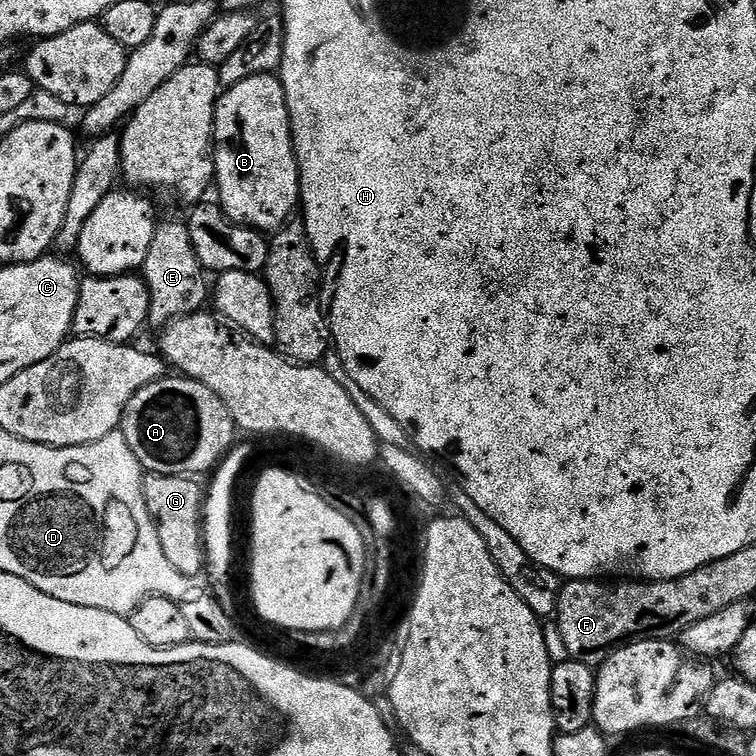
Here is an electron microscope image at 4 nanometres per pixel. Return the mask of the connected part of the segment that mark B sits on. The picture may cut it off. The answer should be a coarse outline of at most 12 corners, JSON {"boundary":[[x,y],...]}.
{"boundary":[[284,85],[216,101],[218,203],[272,234],[300,204]]}

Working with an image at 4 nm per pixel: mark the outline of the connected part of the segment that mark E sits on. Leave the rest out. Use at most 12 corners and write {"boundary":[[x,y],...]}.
{"boundary":[[161,219],[142,269],[148,324],[163,330],[210,300],[183,219]]}

